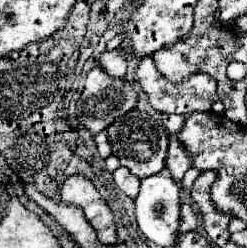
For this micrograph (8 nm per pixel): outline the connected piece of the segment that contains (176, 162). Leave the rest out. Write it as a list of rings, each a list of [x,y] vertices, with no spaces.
[[[170,136],[168,156],[166,156],[166,168],[164,168],[166,174],[172,176],[176,182],[180,182],[190,164],[192,164],[192,160],[188,158],[186,150],[182,148],[182,144],[176,140],[176,136]]]

